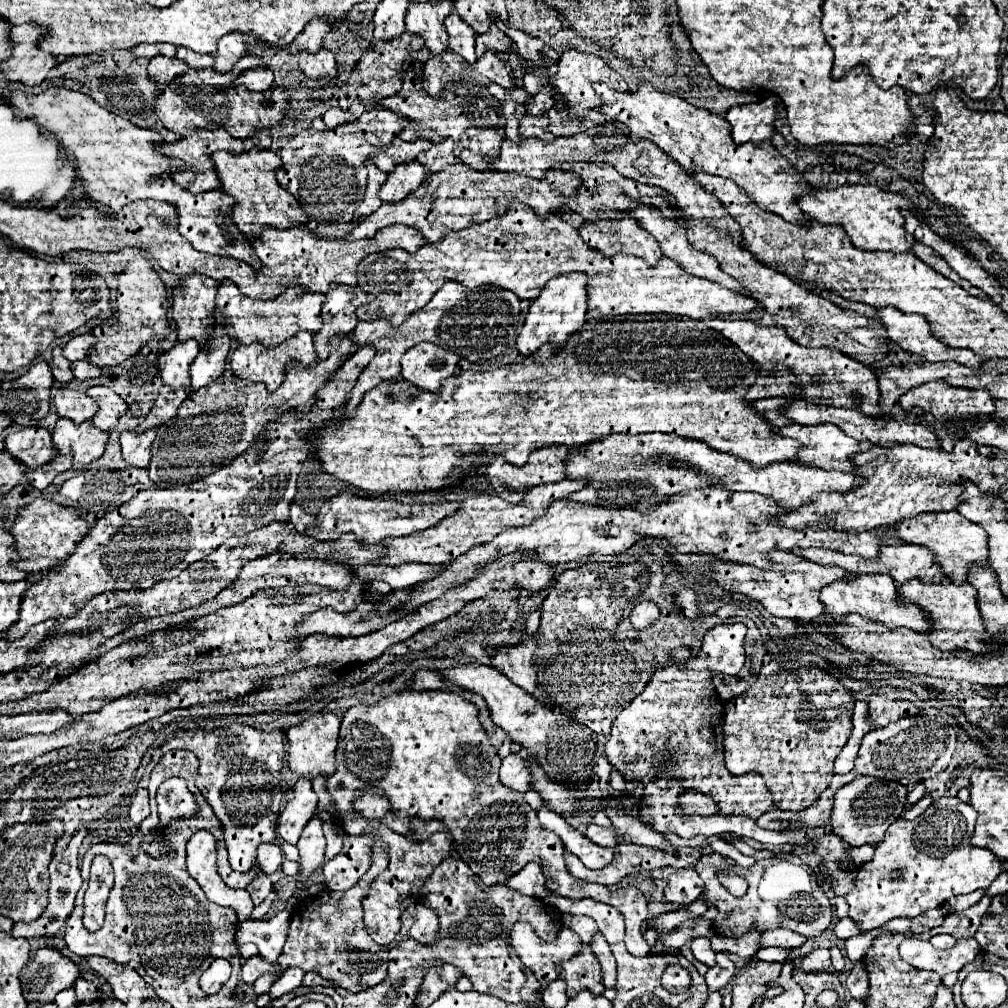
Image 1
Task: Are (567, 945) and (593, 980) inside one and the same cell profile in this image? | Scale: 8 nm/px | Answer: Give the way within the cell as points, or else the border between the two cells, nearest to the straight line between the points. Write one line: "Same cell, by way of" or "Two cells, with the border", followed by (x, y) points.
Two cells, with the border (559, 978), (557, 964), (560, 961), (571, 959), (574, 955), (576, 955), (577, 952), (580, 952), (583, 942)

